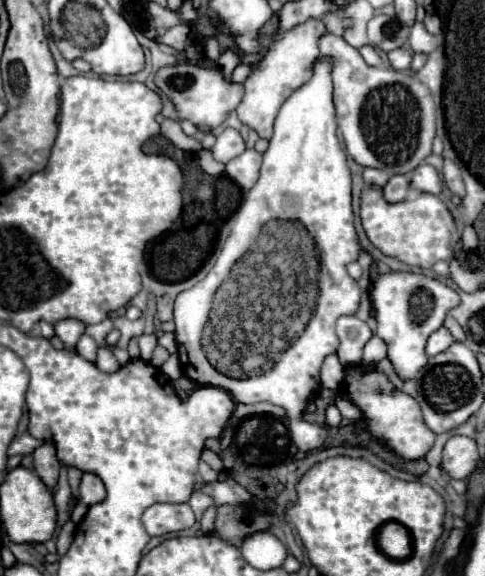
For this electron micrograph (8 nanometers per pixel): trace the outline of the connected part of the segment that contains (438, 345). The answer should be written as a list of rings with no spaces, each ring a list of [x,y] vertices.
[[[441,327],[441,329],[437,329],[435,333],[429,335],[429,339],[427,339],[427,347],[425,347],[425,353],[427,353],[429,357],[433,357],[433,355],[437,355],[437,353],[443,353],[453,341],[455,341],[453,335],[451,335],[445,327]]]

